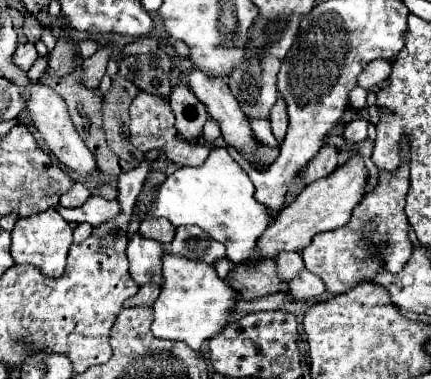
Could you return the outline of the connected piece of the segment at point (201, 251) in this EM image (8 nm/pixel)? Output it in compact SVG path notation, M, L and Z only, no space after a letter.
M181 226L175 232L173 242L169 244L169 252L181 254L191 260L215 264L219 258L225 258L225 246L213 240L205 230L197 226Z

